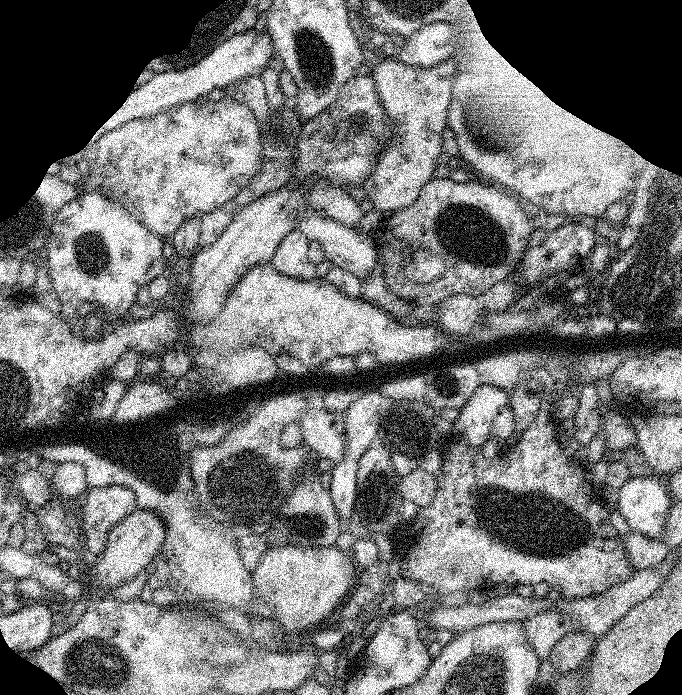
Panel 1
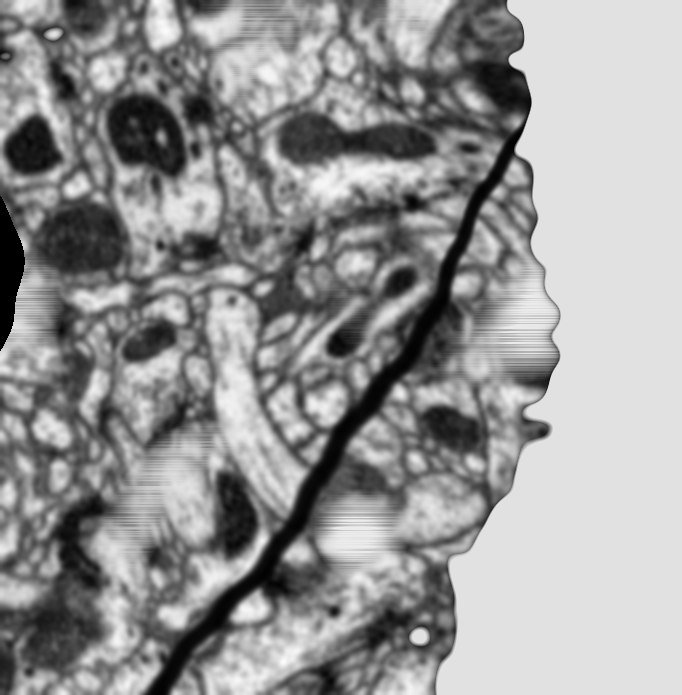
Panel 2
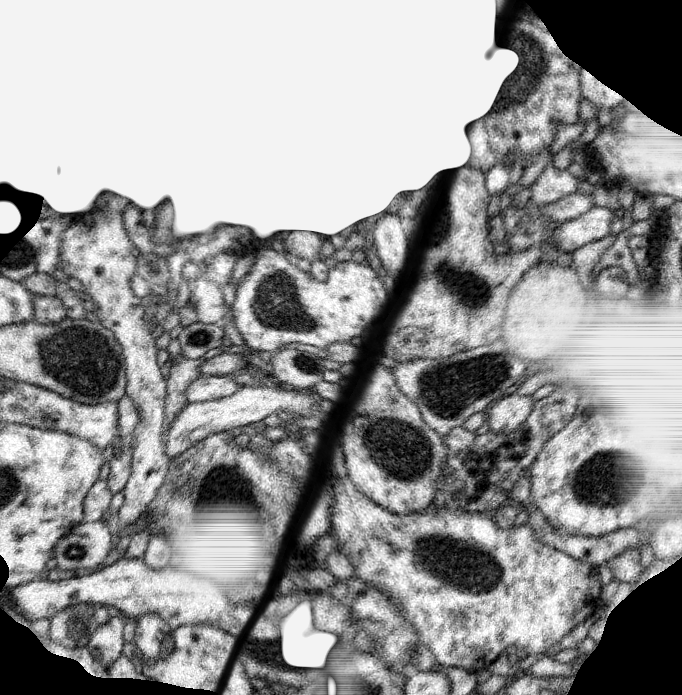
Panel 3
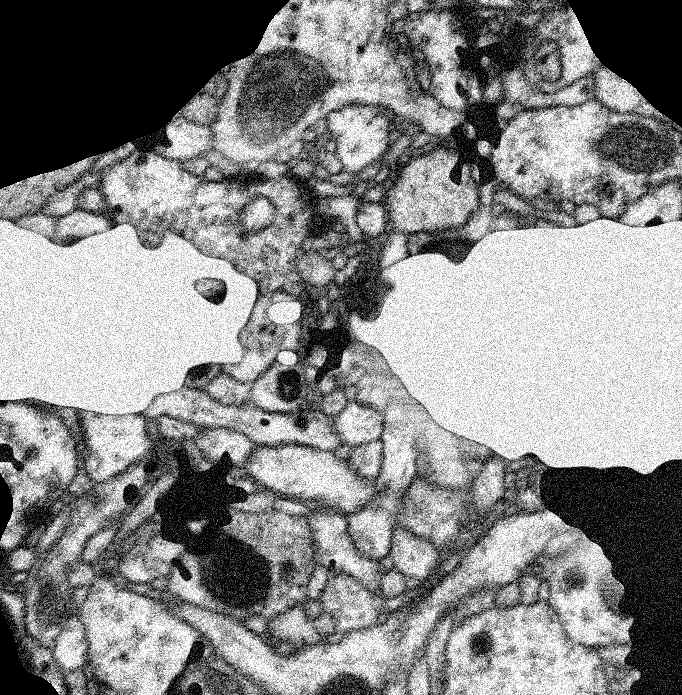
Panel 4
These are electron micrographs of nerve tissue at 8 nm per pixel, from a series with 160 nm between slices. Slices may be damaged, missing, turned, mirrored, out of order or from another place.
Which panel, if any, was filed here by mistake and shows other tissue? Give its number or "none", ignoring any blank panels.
none

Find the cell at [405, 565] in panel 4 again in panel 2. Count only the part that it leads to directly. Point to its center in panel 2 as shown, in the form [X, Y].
[170, 307]

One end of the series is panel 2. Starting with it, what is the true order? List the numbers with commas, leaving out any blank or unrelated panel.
2, 1, 4, 3

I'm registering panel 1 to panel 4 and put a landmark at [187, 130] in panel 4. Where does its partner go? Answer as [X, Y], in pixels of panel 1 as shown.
[567, 639]

